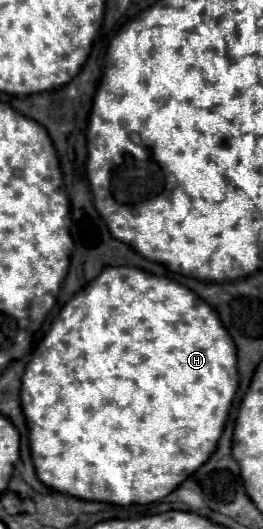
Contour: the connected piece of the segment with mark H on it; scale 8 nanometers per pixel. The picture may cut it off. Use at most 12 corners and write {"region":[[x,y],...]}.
{"region":[[106,267],[22,377],[36,475],[158,501],[214,453],[236,347]]}

